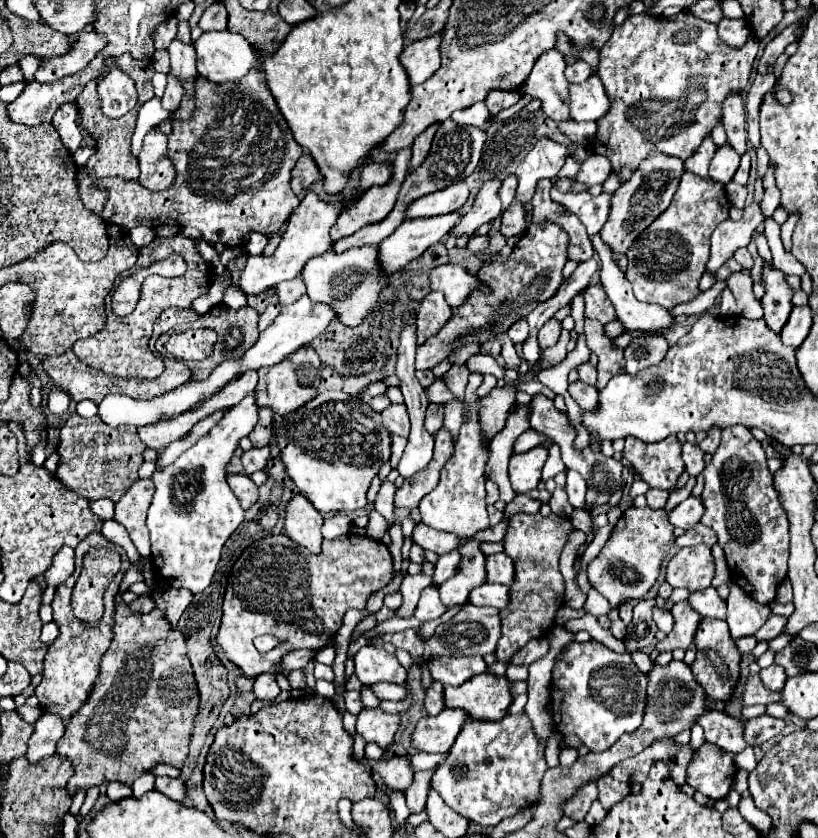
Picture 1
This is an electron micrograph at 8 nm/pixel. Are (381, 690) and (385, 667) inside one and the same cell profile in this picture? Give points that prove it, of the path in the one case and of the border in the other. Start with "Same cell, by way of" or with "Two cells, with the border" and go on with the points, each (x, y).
Two cells, with the border (369, 687), (370, 685), (381, 682), (393, 683), (396, 685), (404, 684)

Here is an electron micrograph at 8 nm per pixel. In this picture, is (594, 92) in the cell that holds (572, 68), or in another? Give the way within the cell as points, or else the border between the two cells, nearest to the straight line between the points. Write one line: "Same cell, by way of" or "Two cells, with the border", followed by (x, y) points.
Two cells, with the border (569, 84), (583, 83), (584, 81), (586, 81), (586, 79), (588, 79), (588, 77), (591, 77), (594, 73)

